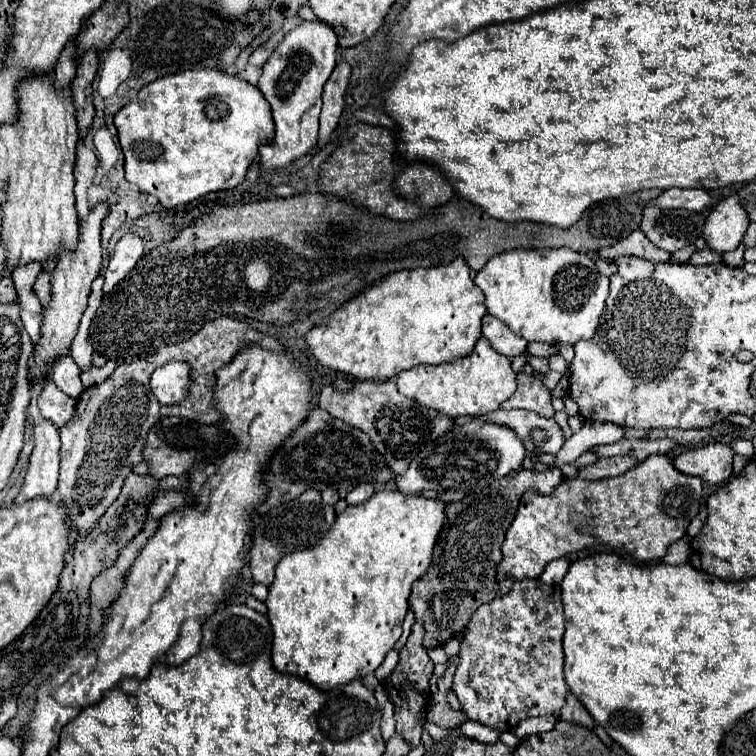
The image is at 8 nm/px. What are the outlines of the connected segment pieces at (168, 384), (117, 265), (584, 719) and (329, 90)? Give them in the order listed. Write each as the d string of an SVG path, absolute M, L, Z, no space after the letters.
M183 362L165 364L151 376L151 390L161 404L177 404L177 400L183 400L183 396L187 396L187 384L189 368Z
M127 234L117 242L109 266L105 270L103 296L107 296L133 270L137 260L141 260L141 256L143 256L143 242L137 234Z
M571 692L567 694L567 702L565 706L561 708L561 714L559 714L561 720L567 720L567 722L575 722L575 724L581 724L581 726L587 726L587 728L593 728L595 726L595 720L591 718L591 714L587 712L587 708L577 700L577 696L573 696Z
M341 60L323 86L323 110L321 110L321 128L317 144L319 148L327 144L331 132L337 128L339 116L343 112L343 94L347 90L349 76L351 76L351 66L345 60Z

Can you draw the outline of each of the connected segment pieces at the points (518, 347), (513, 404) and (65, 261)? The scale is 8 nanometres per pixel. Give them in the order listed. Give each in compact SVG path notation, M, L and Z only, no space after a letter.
M487 314L483 320L483 336L491 342L491 346L507 356L507 358L515 358L519 354L525 354L527 350L527 340L517 336L515 332L511 332L501 320L497 320L495 316Z
M523 372L517 374L517 390L507 400L507 404L503 404L503 408L505 410L527 408L545 418L551 418L555 414L555 410L551 406L551 392L541 384L539 378L523 374Z
M101 202L97 206L91 208L89 216L81 222L81 230L79 230L79 244L75 252L63 252L63 256L59 256L51 284L53 284L53 298L51 298L51 312L43 312L43 326L41 326L41 340L35 346L35 356L31 358L31 380L37 382L39 376L47 376L51 362L57 356L63 356L69 352L71 340L77 334L77 326L81 320L81 314L87 306L87 296L91 292L91 282L97 278L99 268L101 268L101 222L107 214L107 204Z

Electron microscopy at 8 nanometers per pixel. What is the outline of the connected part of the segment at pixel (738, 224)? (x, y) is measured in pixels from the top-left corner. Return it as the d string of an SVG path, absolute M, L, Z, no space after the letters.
M729 196L717 202L703 228L707 248L717 254L733 252L741 244L747 226L749 218L747 212L741 208L737 196Z

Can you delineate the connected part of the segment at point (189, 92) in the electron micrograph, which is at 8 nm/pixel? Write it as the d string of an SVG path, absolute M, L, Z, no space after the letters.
M213 68L169 74L143 86L137 100L115 114L115 126L125 154L125 178L141 192L153 194L163 208L189 204L209 192L239 186L257 156L259 146L273 140L271 108L267 100L263 100L259 88Z

